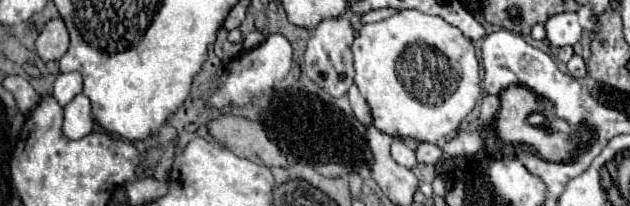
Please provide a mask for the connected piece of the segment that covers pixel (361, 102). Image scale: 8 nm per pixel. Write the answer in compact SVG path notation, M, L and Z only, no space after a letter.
M353 85L349 89L349 99L351 99L351 107L353 107L353 113L355 117L363 123L363 125L371 125L371 109L367 105L367 101L361 97L359 89Z

